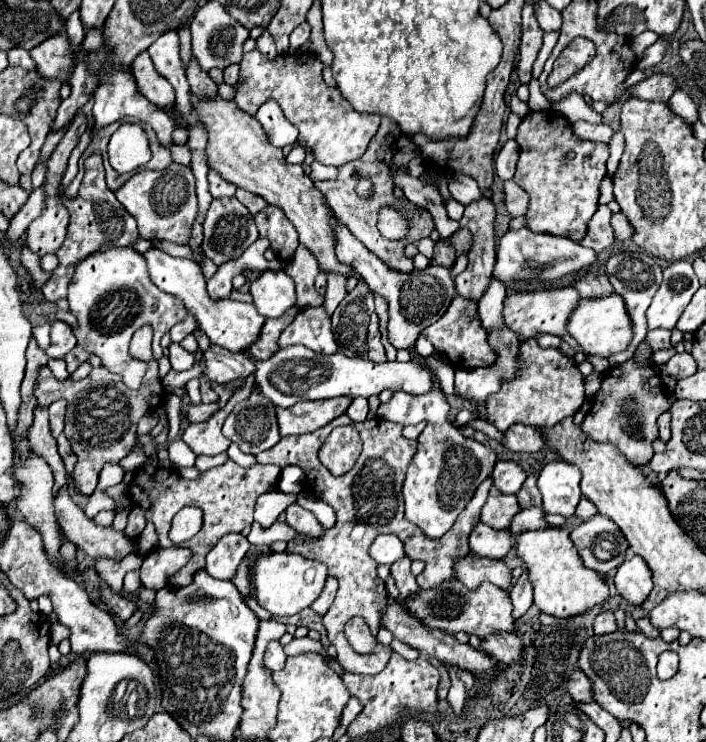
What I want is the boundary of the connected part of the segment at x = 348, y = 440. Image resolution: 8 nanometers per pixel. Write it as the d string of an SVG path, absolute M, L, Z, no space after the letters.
M351 425L335 427L319 451L319 459L333 475L343 475L361 453L361 439Z

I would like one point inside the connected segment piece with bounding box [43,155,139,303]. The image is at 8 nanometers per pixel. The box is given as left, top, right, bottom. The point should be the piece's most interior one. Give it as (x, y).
(97, 222)

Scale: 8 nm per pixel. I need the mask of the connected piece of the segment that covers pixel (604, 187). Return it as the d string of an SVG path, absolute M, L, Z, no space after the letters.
M607 175L601 183L601 197L599 197L599 203L609 203L613 201L613 179Z

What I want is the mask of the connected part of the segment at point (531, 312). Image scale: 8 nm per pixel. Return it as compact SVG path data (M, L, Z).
M563 287L563 289L547 289L547 291L535 291L535 293L513 293L505 299L505 323L521 335L521 339L537 337L541 333L565 337L567 335L567 321L571 313L577 309L581 297L575 291L575 287Z

